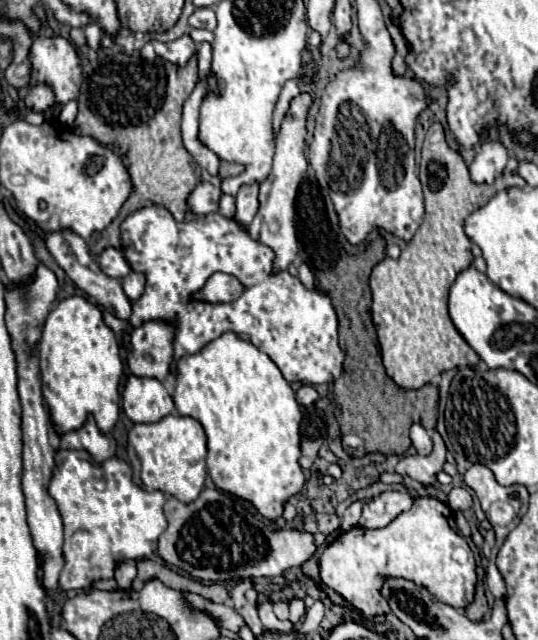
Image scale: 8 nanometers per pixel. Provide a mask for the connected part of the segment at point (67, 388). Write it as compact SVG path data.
M81 295L59 301L45 319L37 353L43 397L55 429L59 433L79 429L85 423L85 413L91 413L101 433L109 433L119 417L119 381L123 375L123 363L119 357L117 337L113 329L105 325L99 307Z

